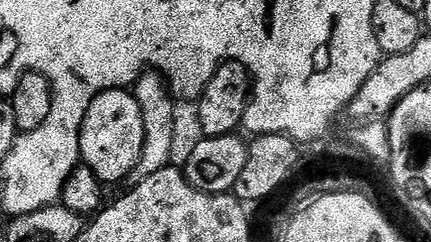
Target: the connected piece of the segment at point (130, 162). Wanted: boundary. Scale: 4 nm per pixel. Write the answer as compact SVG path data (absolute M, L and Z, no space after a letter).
M111 88L90 102L90 110L86 110L80 131L80 154L85 161L90 162L100 180L127 181L138 158L142 158L143 145L142 106L138 106L138 98L129 89Z

